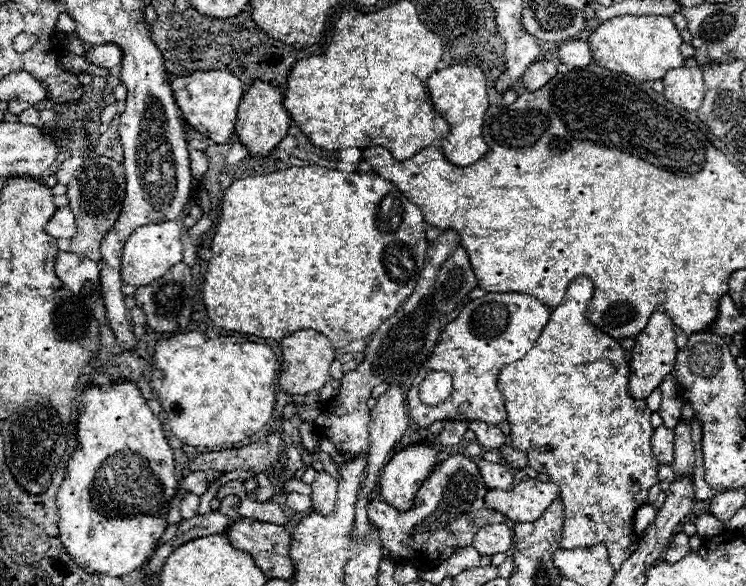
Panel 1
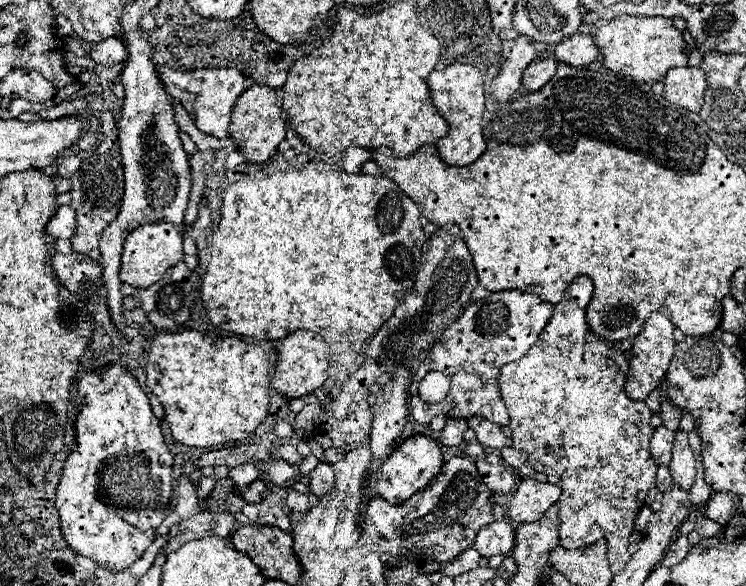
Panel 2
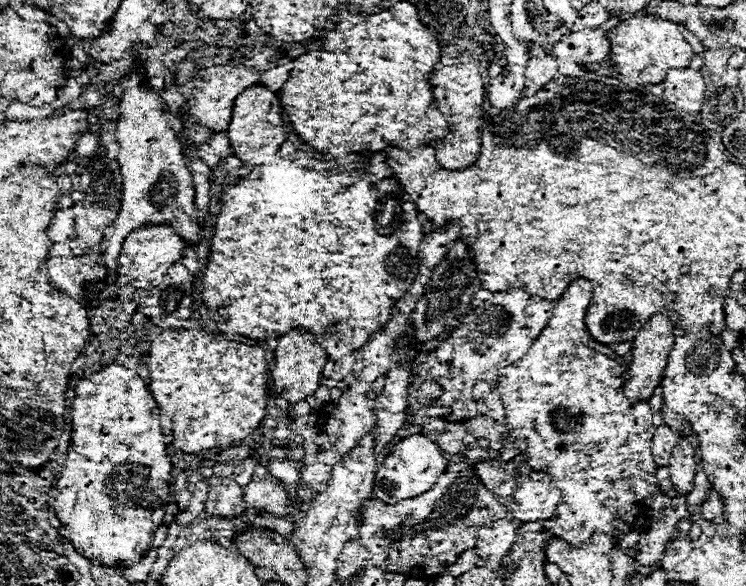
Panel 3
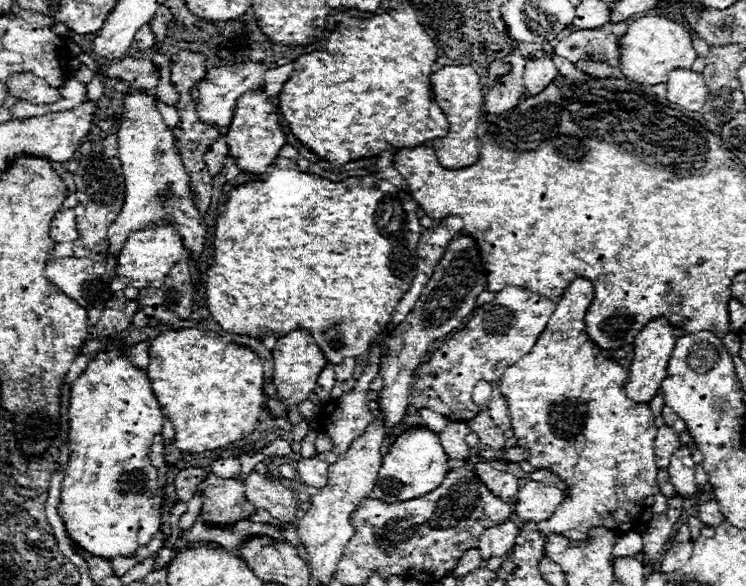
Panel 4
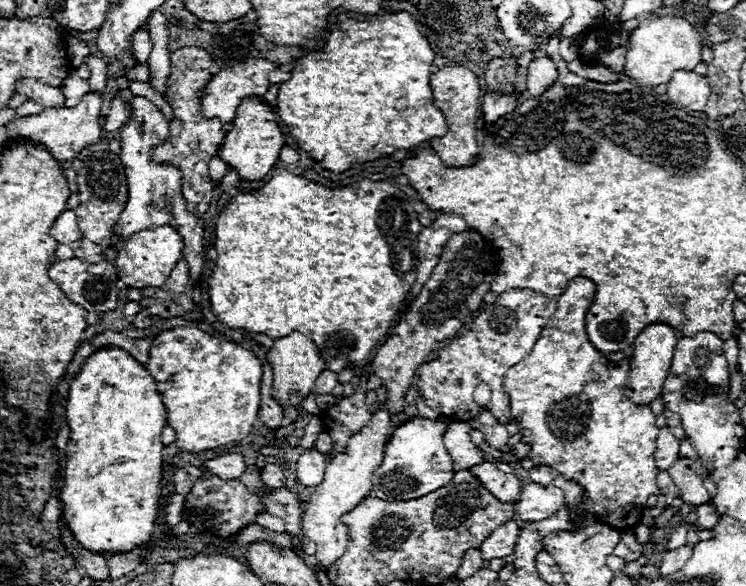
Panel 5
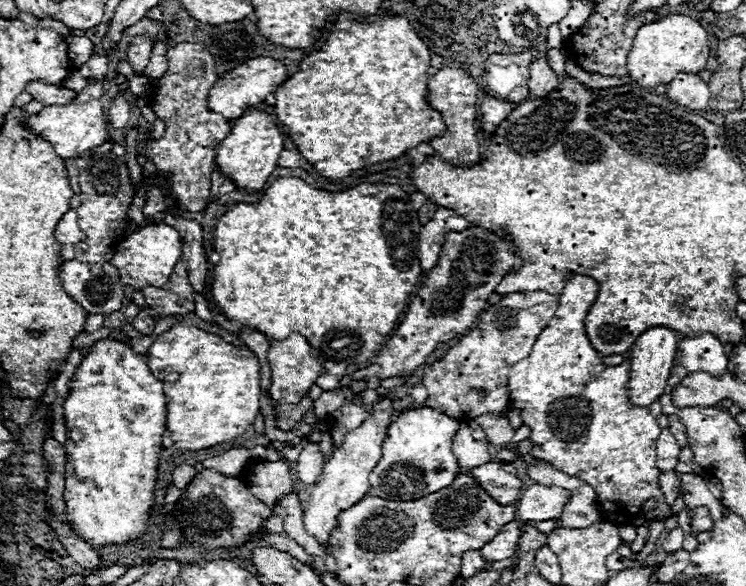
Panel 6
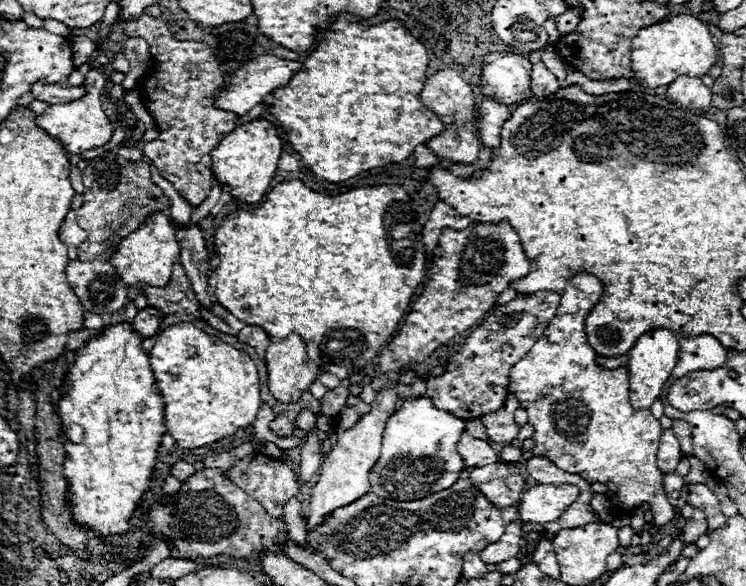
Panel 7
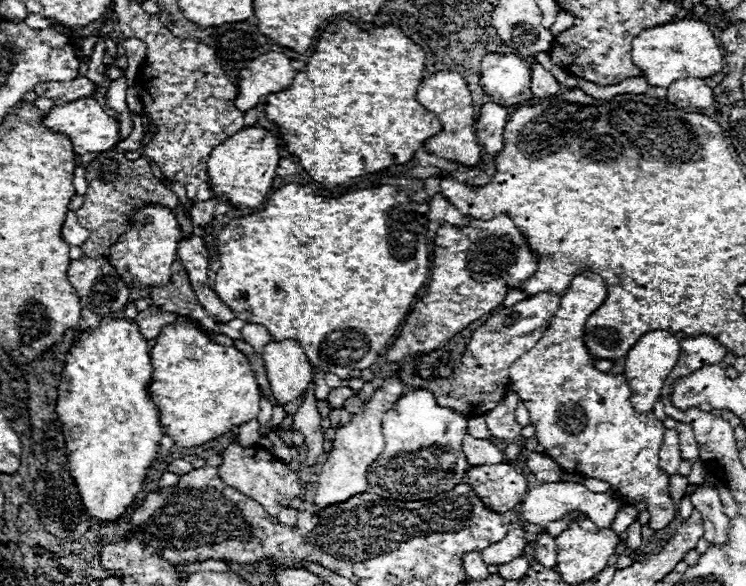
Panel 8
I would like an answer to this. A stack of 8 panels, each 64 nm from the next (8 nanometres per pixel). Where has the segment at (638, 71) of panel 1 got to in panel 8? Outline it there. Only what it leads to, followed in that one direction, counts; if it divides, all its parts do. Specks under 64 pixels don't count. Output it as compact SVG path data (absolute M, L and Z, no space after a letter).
M674 20L664 26L654 26L638 34L638 38L632 40L632 60L646 72L646 80L650 86L662 86L668 88L678 76L702 76L712 78L714 74L722 72L724 68L724 56L718 46L718 40L714 38L708 24L700 20Z

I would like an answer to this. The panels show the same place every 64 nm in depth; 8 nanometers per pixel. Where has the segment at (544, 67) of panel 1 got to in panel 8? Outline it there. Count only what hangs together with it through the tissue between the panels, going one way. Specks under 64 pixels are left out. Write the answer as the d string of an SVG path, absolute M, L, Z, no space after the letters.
M532 64L532 94L534 98L548 98L558 92L562 92L562 84L556 82L556 78L542 68L540 64Z

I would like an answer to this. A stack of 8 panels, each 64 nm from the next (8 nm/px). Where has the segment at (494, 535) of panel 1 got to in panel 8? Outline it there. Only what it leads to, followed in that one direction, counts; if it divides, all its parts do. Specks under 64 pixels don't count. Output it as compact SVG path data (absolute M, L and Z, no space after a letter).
M512 528L504 540L500 540L498 544L490 544L490 548L482 550L480 556L482 560L486 560L486 564L506 564L514 558L522 556L522 550L526 546L526 538L524 538L524 530L522 528Z

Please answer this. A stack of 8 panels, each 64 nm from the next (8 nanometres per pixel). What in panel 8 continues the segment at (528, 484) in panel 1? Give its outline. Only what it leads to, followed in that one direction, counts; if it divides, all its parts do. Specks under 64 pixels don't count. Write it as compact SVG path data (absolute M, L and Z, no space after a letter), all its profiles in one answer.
M548 482L548 484L534 486L534 488L530 488L526 492L526 498L520 504L520 518L524 522L544 526L546 522L560 520L566 514L578 510L578 512L584 512L584 514L588 515L594 524L598 524L598 528L608 528L612 524L618 508L620 506L618 506L616 498L610 496L609 493L590 492L586 486L576 484L576 482Z

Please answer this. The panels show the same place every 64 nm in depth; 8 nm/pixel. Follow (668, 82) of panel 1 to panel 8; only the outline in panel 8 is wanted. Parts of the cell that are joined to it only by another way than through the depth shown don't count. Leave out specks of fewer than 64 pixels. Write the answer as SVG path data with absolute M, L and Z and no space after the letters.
M678 78L668 86L666 100L680 108L708 108L714 104L714 94L702 78Z

